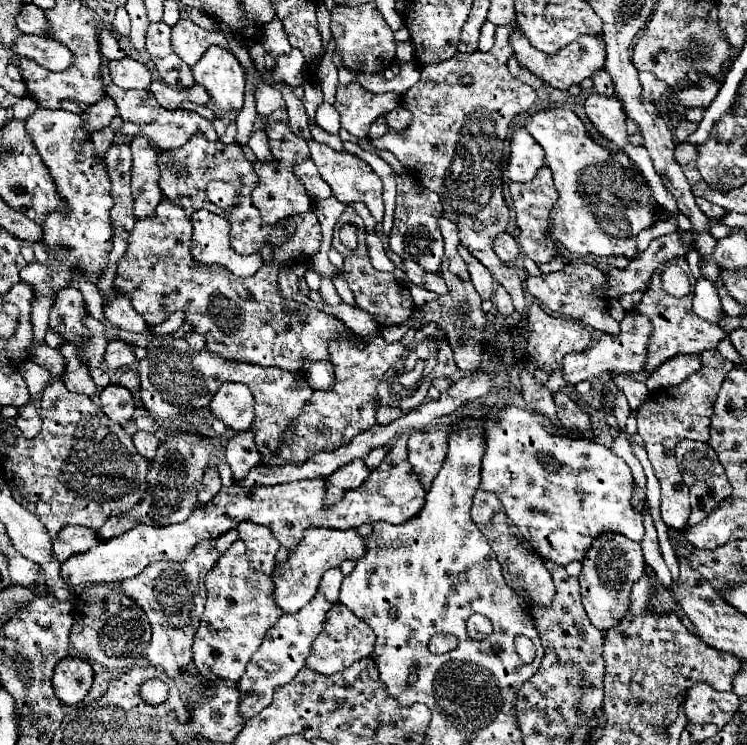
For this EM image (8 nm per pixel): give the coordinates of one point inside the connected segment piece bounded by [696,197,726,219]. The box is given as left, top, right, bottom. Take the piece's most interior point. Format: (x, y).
(709, 209)

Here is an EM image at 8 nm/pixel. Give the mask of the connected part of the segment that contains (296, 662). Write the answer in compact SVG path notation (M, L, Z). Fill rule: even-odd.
M316 591L314 599L304 609L300 609L300 613L282 615L278 619L278 623L264 635L262 645L252 655L252 659L246 667L246 673L238 681L238 687L242 693L240 713L244 717L244 721L258 715L272 701L274 689L290 683L296 677L296 673L306 667L306 659L312 651L312 643L318 637L318 633L322 631L324 621L326 621L326 613L330 609L332 609L332 603L320 591Z

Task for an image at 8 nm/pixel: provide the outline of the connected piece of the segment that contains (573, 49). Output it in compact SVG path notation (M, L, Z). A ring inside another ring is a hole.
M514 31L512 37L512 47L514 47L514 55L518 57L518 61L530 69L536 77L544 79L546 83L550 83L552 87L556 89L568 89L568 85L574 85L574 83L580 83L582 77L590 77L596 69L602 69L604 63L606 63L606 49L604 49L604 41L602 39L596 39L592 35L584 35L584 37L578 37L576 41L568 43L564 49L560 49L558 53L554 55L548 55L548 53L542 53L538 51L536 47L532 47L528 43L528 37L522 33L522 31Z

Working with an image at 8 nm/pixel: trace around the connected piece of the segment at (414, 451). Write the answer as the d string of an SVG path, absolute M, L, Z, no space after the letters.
M436 425L434 431L428 433L412 433L408 437L408 459L412 463L414 473L418 473L420 483L428 491L434 477L442 469L444 457L448 451L448 425Z

